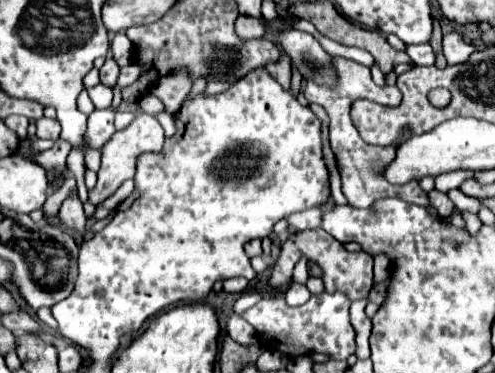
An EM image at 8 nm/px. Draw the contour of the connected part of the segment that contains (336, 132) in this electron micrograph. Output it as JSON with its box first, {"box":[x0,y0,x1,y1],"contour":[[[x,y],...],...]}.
{"box":[303,57,435,211],"contour":[[[337,57],[335,59],[335,67],[337,67],[337,73],[339,73],[339,83],[337,87],[333,89],[327,89],[327,87],[321,87],[321,85],[315,85],[315,83],[307,83],[303,95],[307,101],[311,103],[317,103],[321,105],[327,115],[329,115],[329,141],[331,141],[331,149],[335,153],[335,159],[339,163],[339,173],[341,173],[341,181],[343,181],[343,195],[347,197],[349,205],[351,207],[371,207],[371,203],[375,199],[383,199],[383,197],[397,197],[397,199],[403,199],[407,203],[415,203],[415,205],[423,205],[427,207],[429,211],[435,211],[431,205],[429,205],[429,199],[427,199],[427,193],[419,187],[419,183],[407,183],[407,185],[391,185],[387,183],[377,171],[381,171],[393,157],[395,157],[395,147],[377,147],[377,145],[369,145],[361,139],[359,131],[355,129],[355,125],[351,123],[351,103],[357,101],[357,99],[369,99],[376,98],[376,100],[383,106],[396,107],[402,101],[402,94],[397,86],[377,87],[373,81],[371,81],[371,73],[369,73],[369,67],[363,67],[355,61],[349,61],[349,59],[343,59],[343,57]]]}

